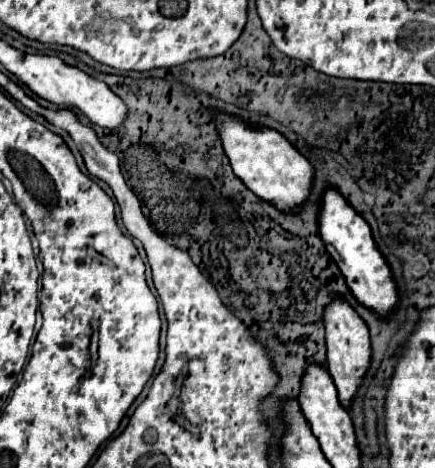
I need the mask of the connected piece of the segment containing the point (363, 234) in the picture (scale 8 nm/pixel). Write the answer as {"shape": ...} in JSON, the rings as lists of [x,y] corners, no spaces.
{"shape":[[[326,187],[322,191],[320,213],[318,213],[318,229],[320,229],[320,237],[326,245],[326,251],[332,255],[332,259],[340,267],[340,271],[346,277],[346,283],[348,283],[350,291],[354,293],[354,297],[362,305],[376,311],[380,317],[390,315],[390,311],[398,303],[396,283],[392,281],[390,267],[386,265],[382,253],[378,251],[378,247],[372,239],[370,225],[362,219],[360,213],[354,211],[354,207],[334,187]]]}

